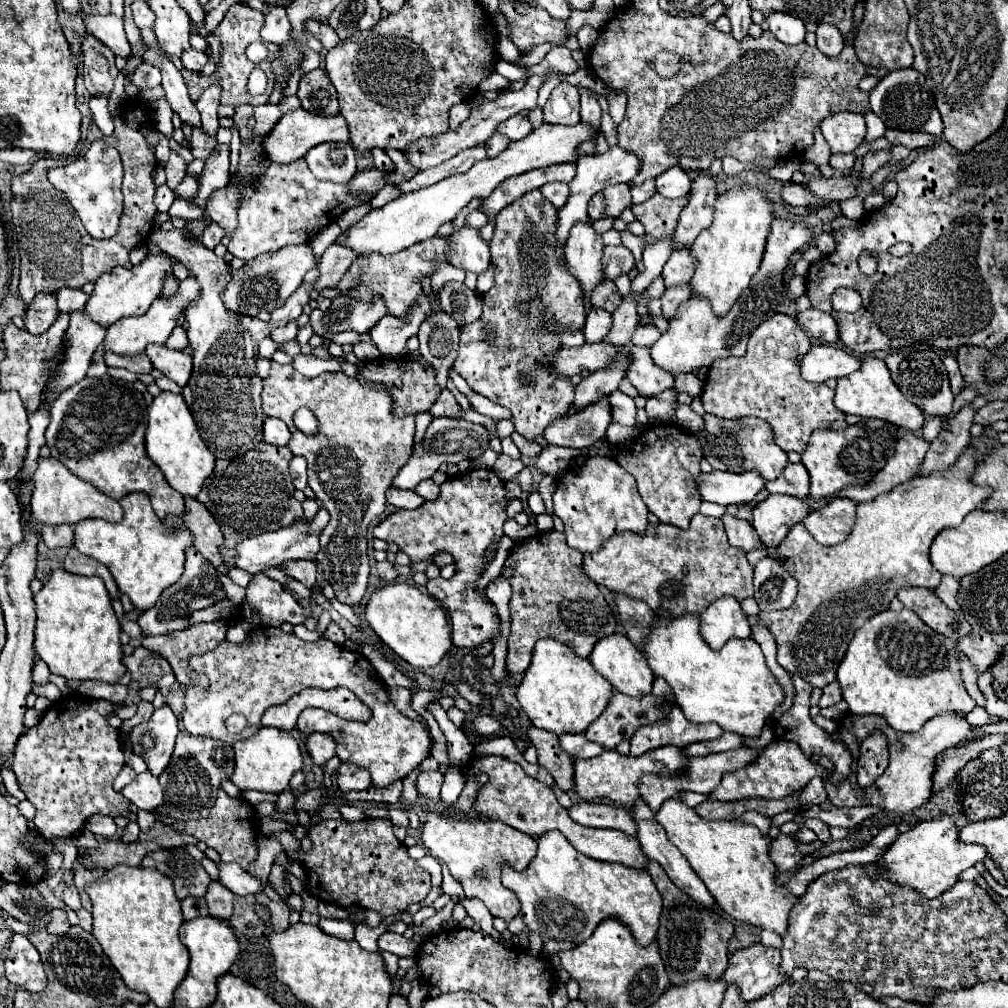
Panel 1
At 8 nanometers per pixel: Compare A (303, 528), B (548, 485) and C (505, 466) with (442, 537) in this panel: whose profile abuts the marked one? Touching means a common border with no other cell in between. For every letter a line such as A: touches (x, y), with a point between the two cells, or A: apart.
A: apart
B: apart
C: touches (498, 475)

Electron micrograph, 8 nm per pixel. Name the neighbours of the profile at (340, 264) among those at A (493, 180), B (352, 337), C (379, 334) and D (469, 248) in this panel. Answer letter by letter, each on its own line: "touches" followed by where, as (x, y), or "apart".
A: touches (348, 246)
B: apart
C: apart
D: apart

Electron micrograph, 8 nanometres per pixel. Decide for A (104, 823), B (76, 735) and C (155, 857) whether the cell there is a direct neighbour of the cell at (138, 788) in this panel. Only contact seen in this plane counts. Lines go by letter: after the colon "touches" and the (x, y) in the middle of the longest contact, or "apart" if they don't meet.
A: apart
B: touches (125, 797)
C: apart

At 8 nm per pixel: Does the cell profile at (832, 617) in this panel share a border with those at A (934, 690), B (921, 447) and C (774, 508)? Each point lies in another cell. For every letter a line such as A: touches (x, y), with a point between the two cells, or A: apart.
A: touches (852, 637)
B: touches (888, 490)
C: touches (788, 533)

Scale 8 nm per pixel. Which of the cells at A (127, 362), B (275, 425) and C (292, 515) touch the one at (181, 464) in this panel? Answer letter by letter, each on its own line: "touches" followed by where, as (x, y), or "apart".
A: apart
B: apart
C: touches (207, 478)

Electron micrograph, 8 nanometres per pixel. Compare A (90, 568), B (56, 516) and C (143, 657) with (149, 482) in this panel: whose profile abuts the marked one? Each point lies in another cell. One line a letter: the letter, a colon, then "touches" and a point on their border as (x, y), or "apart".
A: apart
B: touches (84, 479)
C: apart

